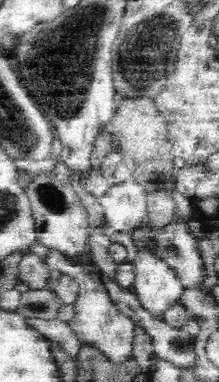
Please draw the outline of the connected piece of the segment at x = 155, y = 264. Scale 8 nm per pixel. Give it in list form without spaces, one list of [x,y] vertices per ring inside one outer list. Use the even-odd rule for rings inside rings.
[[[138,253],[132,284],[141,307],[153,319],[163,322],[165,311],[178,303],[184,288],[172,269],[148,253]]]

